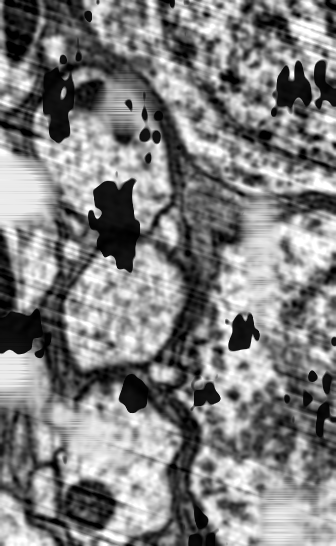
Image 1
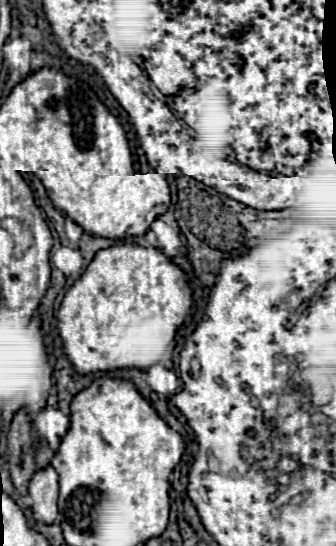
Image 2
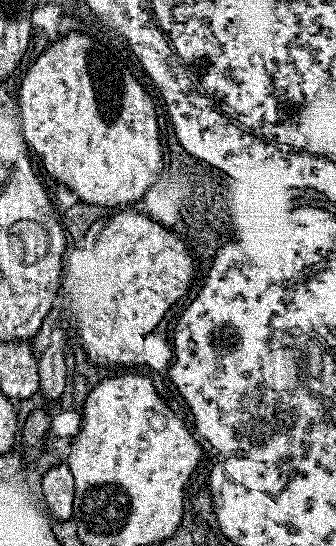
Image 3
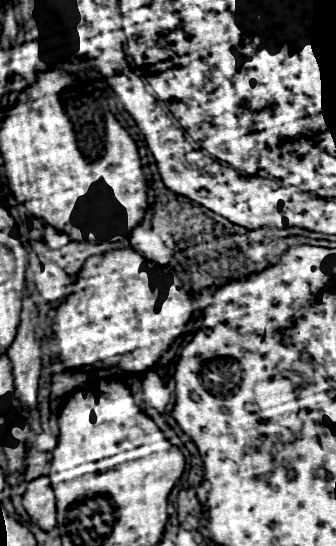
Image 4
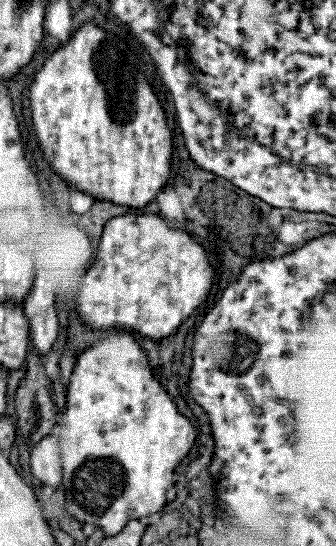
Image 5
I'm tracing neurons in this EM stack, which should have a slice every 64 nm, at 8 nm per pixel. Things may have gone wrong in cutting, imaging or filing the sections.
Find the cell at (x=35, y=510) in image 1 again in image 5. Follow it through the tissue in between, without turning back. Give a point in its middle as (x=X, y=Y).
(x=46, y=459)

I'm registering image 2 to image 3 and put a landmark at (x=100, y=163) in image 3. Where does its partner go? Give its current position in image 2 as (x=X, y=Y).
(x=106, y=188)

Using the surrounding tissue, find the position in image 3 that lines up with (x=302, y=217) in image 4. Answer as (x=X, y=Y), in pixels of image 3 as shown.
(x=315, y=185)

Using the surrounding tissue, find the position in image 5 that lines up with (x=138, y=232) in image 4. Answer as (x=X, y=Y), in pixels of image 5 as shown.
(x=161, y=204)

